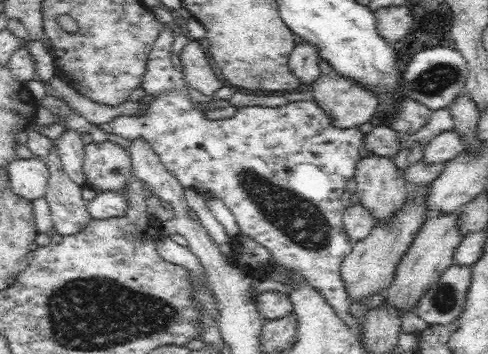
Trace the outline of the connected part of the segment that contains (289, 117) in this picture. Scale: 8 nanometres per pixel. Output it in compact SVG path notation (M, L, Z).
M164 26L148 56L141 85L148 94L150 105L145 114L132 120L118 120L116 124L102 124L102 131L120 135L129 141L144 139L160 157L162 165L186 190L191 188L200 193L206 192L223 200L235 216L239 231L269 249L273 260L283 268L303 276L360 337L363 319L350 313L351 300L340 275L342 260L354 245L344 229L342 218L346 208L340 196L344 194L348 180L355 176L356 164L361 160L360 148L366 135L357 127L337 128L326 112L312 100L287 102L278 107L246 106L239 108L232 118L211 121L194 107L183 79L184 73L172 65L170 58L174 40L176 31Z

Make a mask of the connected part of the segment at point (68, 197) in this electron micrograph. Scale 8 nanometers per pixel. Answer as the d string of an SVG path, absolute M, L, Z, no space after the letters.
M56 140L53 144L54 148L46 157L49 181L44 198L49 205L50 223L56 234L74 235L81 232L93 220L93 217L83 201L83 187L64 173Z

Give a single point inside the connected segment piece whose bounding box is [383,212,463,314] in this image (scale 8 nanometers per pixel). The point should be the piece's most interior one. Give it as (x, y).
(430, 254)

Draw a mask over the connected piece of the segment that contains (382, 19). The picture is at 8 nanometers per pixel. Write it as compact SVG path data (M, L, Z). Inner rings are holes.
M406 5L384 7L374 13L378 32L389 44L402 40L408 34L412 24L412 14Z

